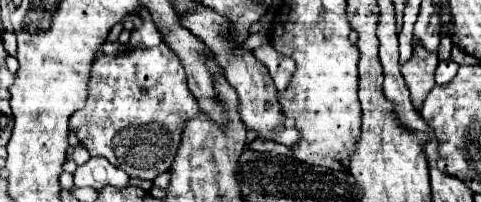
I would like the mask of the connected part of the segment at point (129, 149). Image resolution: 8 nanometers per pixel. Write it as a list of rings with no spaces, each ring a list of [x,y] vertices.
[[[162,42],[156,48],[136,48],[118,56],[96,56],[88,80],[88,98],[82,110],[70,116],[70,130],[78,136],[80,144],[90,156],[104,156],[116,168],[124,170],[132,178],[154,180],[162,172],[168,172],[174,152],[178,150],[178,136],[182,134],[182,120],[200,112],[198,102],[186,86],[186,72],[178,56]]]

